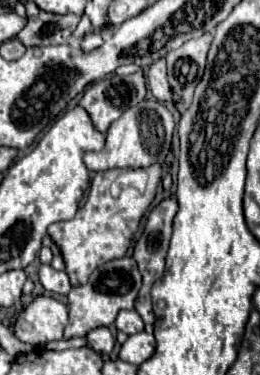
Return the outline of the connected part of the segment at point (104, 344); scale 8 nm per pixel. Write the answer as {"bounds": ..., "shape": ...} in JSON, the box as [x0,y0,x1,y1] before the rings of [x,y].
{"bounds":[85,328,115,356],"shape":[[[95,328],[95,330],[91,330],[85,338],[87,338],[89,346],[91,346],[95,352],[103,354],[103,356],[107,356],[107,354],[113,350],[113,346],[115,346],[115,338],[111,336],[111,332],[109,332],[107,328]]]}

